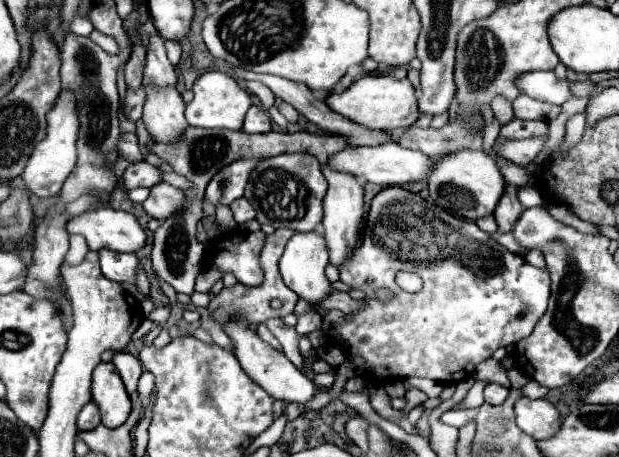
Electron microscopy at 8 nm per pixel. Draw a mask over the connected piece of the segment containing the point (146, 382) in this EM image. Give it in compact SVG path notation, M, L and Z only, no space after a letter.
M143 371L139 382L138 382L138 388L137 391L141 397L141 399L143 400L143 407L147 408L148 404L148 400L149 400L149 396L153 390L154 387L154 376L148 372L148 371Z

